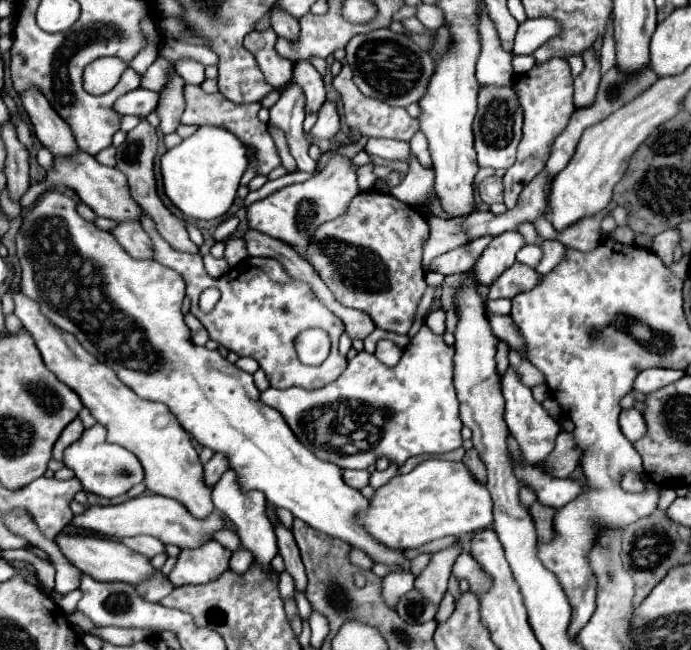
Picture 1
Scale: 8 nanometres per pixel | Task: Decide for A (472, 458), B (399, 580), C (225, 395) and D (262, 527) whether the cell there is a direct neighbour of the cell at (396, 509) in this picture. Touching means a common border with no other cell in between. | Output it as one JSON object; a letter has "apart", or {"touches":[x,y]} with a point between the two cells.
{"A":{"touches":[471,474]},"B":"apart","C":{"touches":[371,535]},"D":"apart"}

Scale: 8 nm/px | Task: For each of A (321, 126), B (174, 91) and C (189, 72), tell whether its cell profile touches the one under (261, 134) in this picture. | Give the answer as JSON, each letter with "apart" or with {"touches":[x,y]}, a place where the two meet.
{"A":"apart","B":{"touches":[184,104]},"C":{"touches":[192,84]}}

